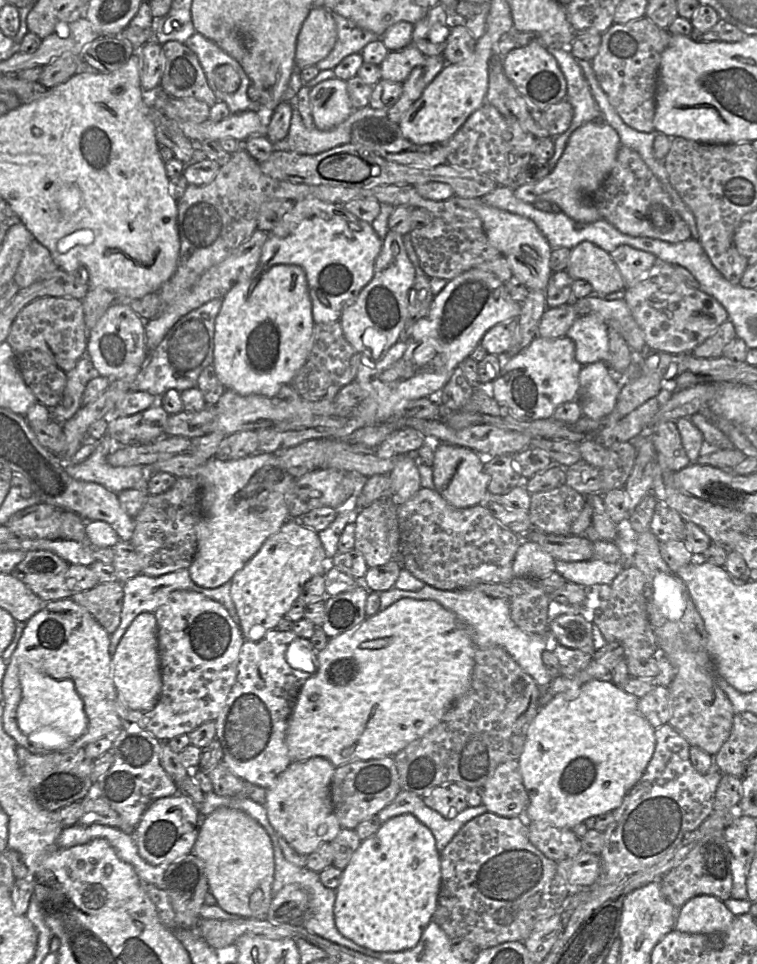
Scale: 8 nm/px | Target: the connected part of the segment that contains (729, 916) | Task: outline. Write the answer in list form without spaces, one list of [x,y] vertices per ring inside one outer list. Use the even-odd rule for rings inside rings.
[[[699,895],[678,910],[674,929],[691,934],[720,934],[731,926],[735,917],[724,901],[712,895]]]

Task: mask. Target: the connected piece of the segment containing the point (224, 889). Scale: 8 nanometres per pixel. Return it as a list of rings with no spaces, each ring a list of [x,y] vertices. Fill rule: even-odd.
[[[218,807],[203,818],[192,853],[203,864],[209,892],[217,906],[241,918],[267,919],[272,900],[274,852],[269,835],[254,818],[239,809]]]

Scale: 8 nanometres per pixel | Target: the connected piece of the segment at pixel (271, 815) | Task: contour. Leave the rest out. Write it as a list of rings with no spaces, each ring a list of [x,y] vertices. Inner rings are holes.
[[[323,757],[294,761],[266,789],[267,817],[277,836],[282,836],[300,855],[309,855],[324,842],[331,843],[341,830],[330,797],[335,767]]]

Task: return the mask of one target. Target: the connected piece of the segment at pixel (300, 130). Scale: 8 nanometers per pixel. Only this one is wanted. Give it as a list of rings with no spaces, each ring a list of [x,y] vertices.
[[[366,105],[363,108],[354,109],[348,118],[338,126],[323,131],[316,127],[306,128],[298,108],[293,106],[288,134],[276,144],[276,149],[316,155],[336,146],[350,143],[352,126],[357,121],[368,117],[386,117],[387,112],[388,110]]]

